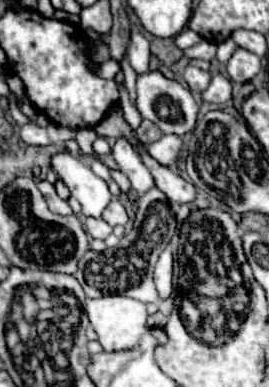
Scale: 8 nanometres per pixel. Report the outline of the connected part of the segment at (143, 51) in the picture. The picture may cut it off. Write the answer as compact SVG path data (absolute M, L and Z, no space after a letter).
M131 29L127 53L129 53L129 63L135 69L135 73L145 73L145 69L149 69L149 57L151 57L149 41L137 29Z

